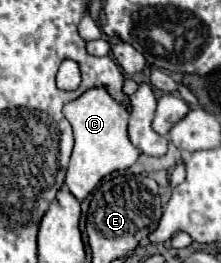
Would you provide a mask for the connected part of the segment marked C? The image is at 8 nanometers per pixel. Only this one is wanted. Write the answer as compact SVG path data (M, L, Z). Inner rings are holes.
M88 88L80 98L68 102L64 116L74 130L74 150L66 172L66 186L78 200L84 200L104 176L130 168L138 160L140 150L128 138L128 108L102 88Z

